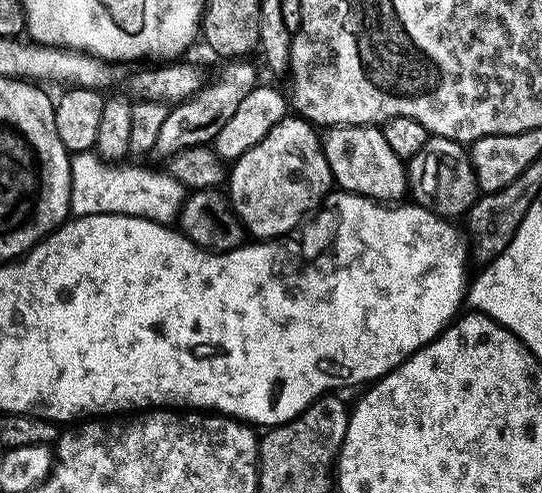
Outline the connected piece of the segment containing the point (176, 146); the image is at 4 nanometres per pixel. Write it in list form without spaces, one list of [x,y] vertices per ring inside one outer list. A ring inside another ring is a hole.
[[[247,58],[228,59],[224,63],[227,65],[212,80],[210,77],[200,92],[168,107],[165,123],[161,126],[153,149],[154,155],[170,158],[173,154],[177,154],[177,150],[185,150],[189,146],[210,145],[221,130],[221,126],[229,122],[233,114],[237,114],[237,106],[245,102],[245,94],[249,94],[257,86],[255,68],[251,62]]]

